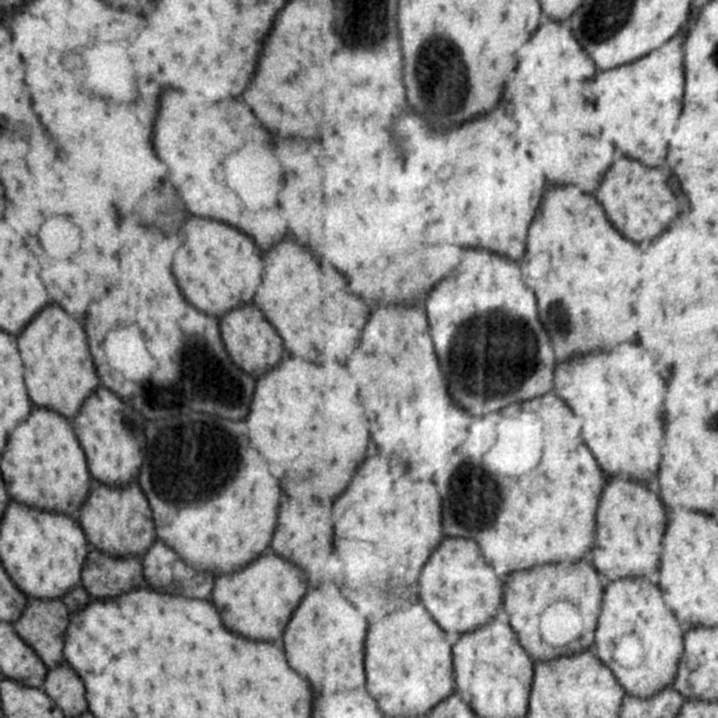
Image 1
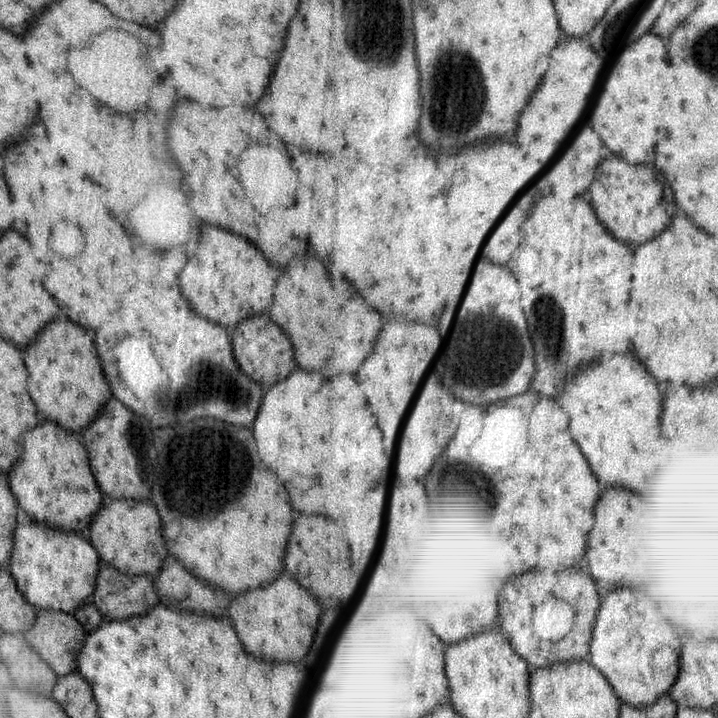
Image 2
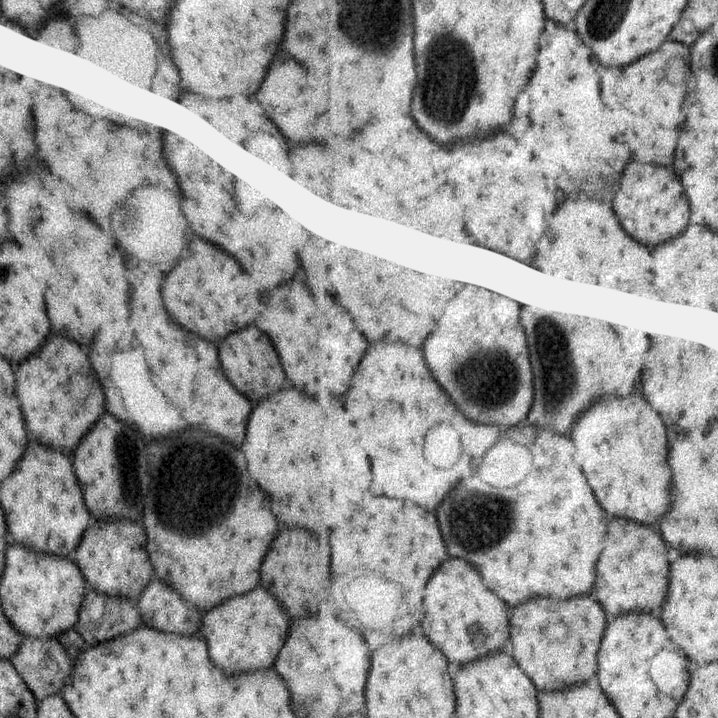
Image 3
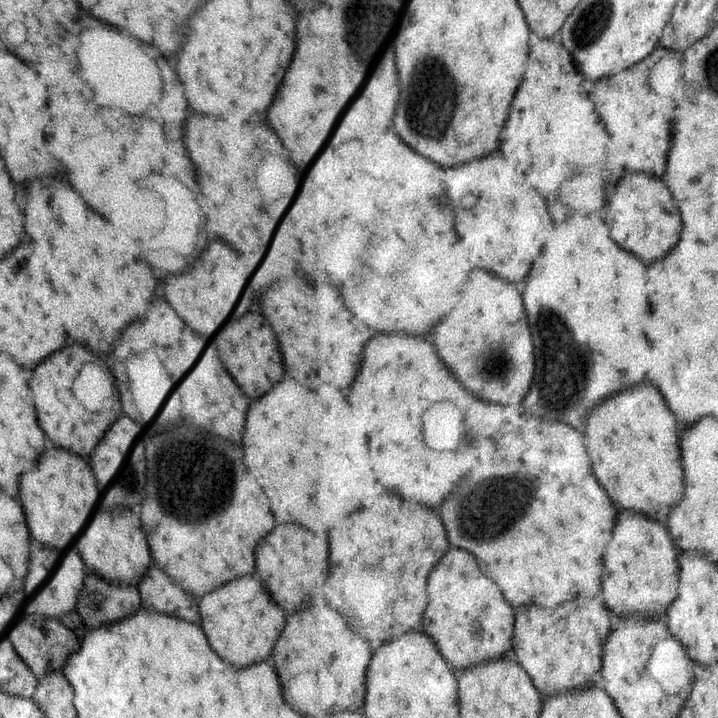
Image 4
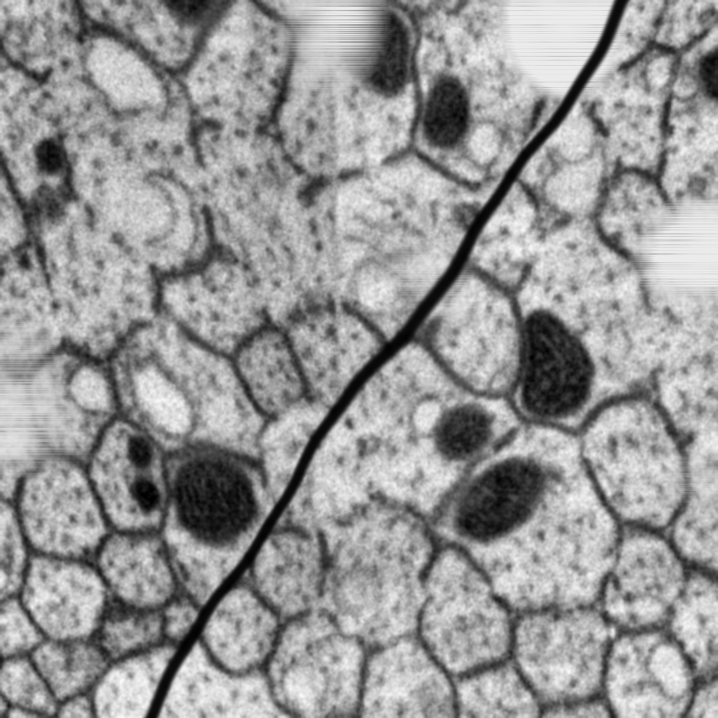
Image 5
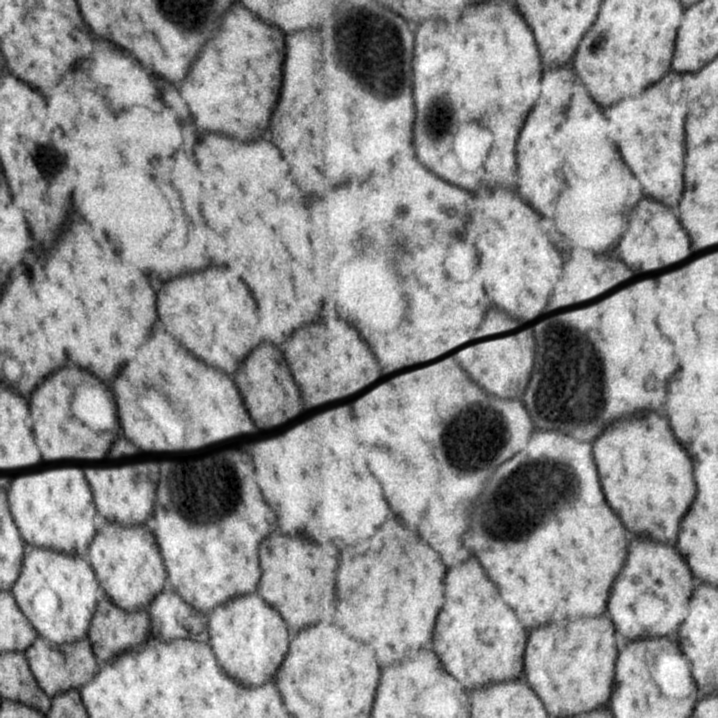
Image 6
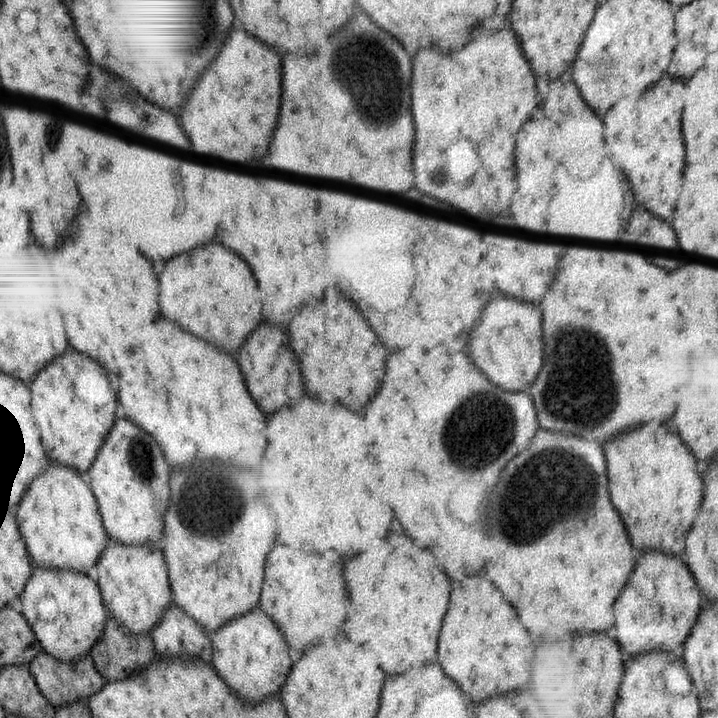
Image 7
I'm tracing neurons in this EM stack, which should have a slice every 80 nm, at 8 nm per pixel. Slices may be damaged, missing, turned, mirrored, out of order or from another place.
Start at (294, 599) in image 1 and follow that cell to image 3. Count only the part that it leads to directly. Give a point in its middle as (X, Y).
(223, 627)

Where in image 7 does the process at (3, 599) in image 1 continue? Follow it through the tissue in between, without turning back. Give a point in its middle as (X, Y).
(5, 635)

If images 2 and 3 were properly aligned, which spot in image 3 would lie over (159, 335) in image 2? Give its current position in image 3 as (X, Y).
(147, 341)

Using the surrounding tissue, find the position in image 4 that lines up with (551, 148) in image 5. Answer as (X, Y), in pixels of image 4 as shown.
(557, 153)

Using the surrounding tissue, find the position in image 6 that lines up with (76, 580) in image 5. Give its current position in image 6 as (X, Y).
(65, 564)

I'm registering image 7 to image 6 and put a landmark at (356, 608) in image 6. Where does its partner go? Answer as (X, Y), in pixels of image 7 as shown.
(359, 611)

